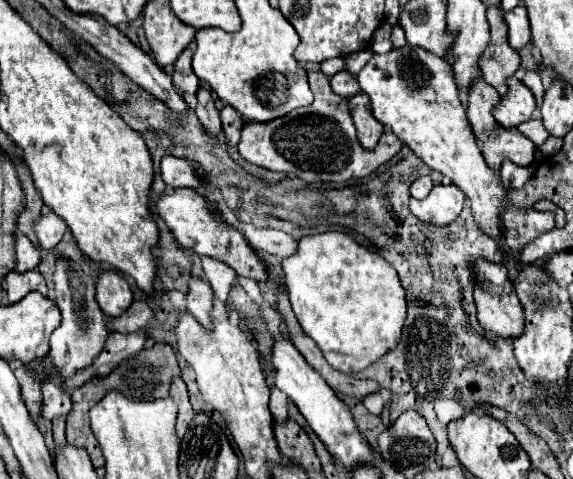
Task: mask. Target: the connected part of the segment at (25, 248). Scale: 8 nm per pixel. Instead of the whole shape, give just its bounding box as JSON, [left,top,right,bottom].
[16,234,40,272]

